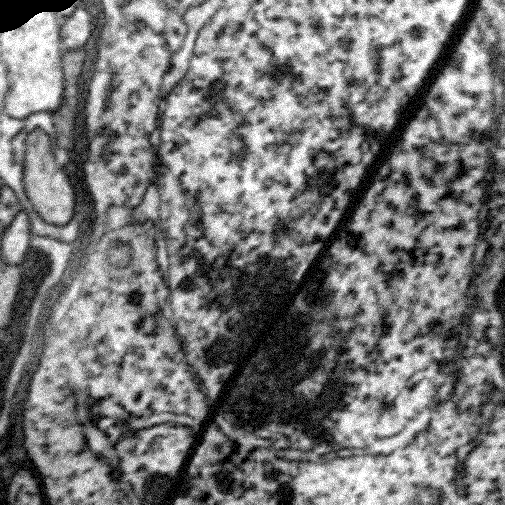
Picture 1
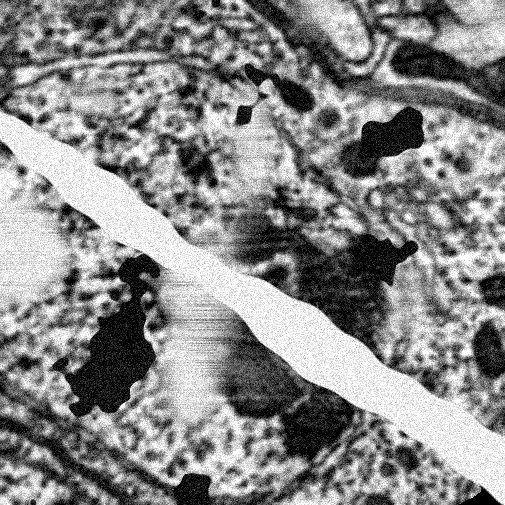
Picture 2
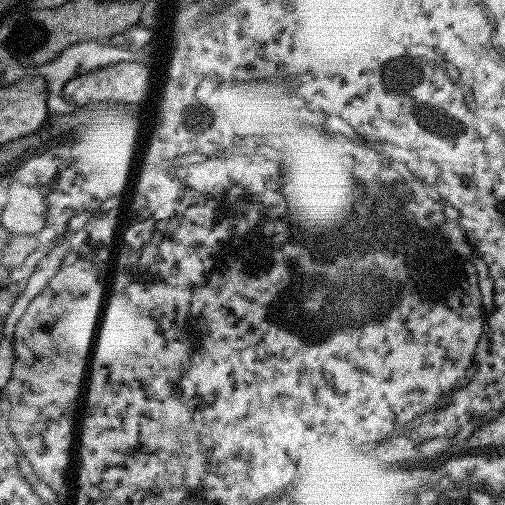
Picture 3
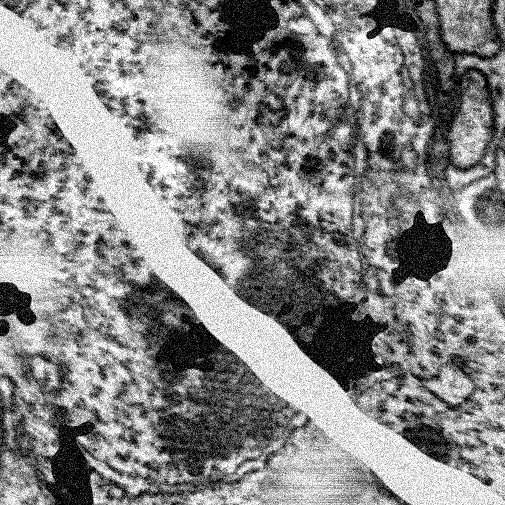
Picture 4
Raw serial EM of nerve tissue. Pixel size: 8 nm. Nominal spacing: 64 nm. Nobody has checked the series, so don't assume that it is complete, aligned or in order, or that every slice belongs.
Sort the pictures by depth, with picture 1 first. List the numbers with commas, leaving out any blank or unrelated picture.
1, 4, 3, 2

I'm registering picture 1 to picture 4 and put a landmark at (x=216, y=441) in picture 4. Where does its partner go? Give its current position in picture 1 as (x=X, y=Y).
(x=295, y=410)

